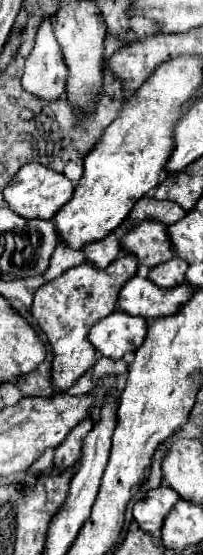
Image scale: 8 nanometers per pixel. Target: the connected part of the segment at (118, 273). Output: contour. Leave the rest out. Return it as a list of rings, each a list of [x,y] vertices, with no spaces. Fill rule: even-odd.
[[[142,198],[130,212],[130,218],[126,218],[126,222],[122,222],[122,226],[118,226],[118,230],[110,232],[106,238],[102,238],[102,242],[90,242],[90,246],[82,248],[84,258],[88,262],[66,270],[62,276],[46,282],[42,288],[38,288],[34,292],[30,314],[36,320],[36,324],[40,326],[40,330],[46,334],[46,338],[52,346],[52,352],[54,352],[52,386],[56,392],[66,392],[88,368],[92,368],[96,364],[96,350],[88,342],[88,332],[100,318],[106,318],[116,310],[116,300],[118,300],[120,288],[136,274],[138,260],[134,256],[124,254],[124,256],[116,258],[120,254],[122,236],[128,234],[128,230],[132,230],[136,224],[140,224],[144,220],[174,224],[184,214],[186,212],[180,206],[176,206],[176,202]],[[98,266],[100,268],[108,266],[108,268],[98,270]]]

